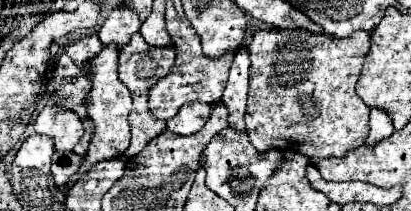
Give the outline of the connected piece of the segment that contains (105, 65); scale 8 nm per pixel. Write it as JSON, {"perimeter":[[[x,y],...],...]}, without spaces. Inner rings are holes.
{"perimeter":[[[106,44],[102,46],[102,52],[98,52],[92,60],[88,60],[86,64],[86,78],[92,84],[88,90],[88,100],[84,102],[86,106],[86,114],[88,120],[92,122],[92,140],[90,146],[84,154],[84,160],[80,164],[80,170],[70,178],[68,184],[62,186],[64,192],[68,192],[82,176],[88,174],[88,170],[92,166],[96,166],[102,160],[110,160],[114,156],[122,156],[126,152],[126,146],[130,144],[130,126],[128,126],[128,112],[132,106],[132,98],[130,92],[126,90],[126,86],[120,82],[118,78],[118,70],[116,70],[116,58],[118,58],[118,50],[116,44]]]}

